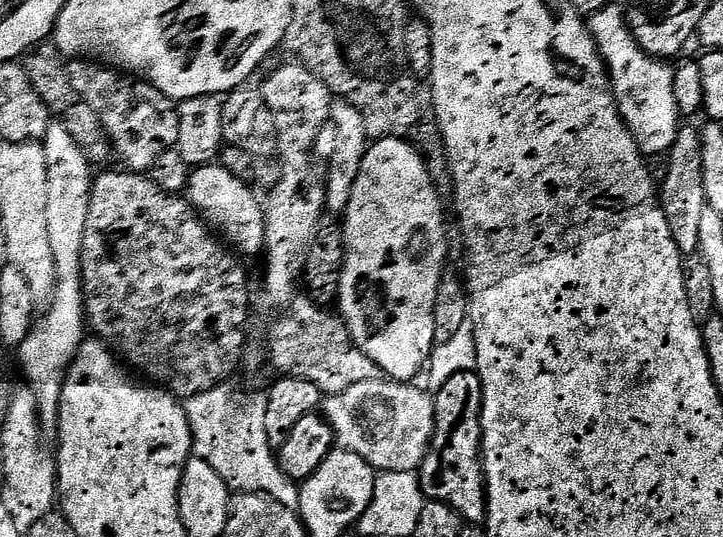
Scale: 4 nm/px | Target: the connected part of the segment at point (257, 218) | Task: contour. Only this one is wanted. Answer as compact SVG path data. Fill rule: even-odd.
M213 162L210 164L202 164L191 169L186 189L186 199L192 205L193 209L237 253L245 252L248 256L256 256L260 252L261 255L265 251L264 221L266 219L266 212L262 207L262 200L259 200L230 169L219 168L218 165L219 163Z

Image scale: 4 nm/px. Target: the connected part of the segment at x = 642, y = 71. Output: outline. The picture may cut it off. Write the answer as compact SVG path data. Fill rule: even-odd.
M613 2L600 12L591 13L590 31L600 55L608 69L612 94L624 125L640 147L645 157L652 158L661 152L667 153L676 141L676 133L682 127L680 108L676 105L676 80L663 59L650 56L640 49L640 43L632 37L626 12L619 3Z

